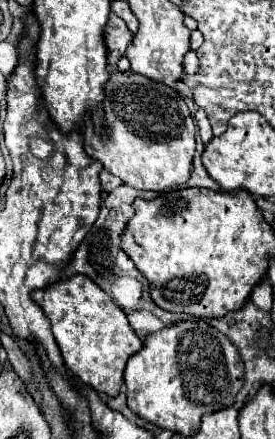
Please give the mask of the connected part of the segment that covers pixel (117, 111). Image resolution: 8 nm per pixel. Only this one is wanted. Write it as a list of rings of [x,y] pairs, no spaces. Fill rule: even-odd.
[[[114,71],[106,83],[106,135],[98,137],[92,123],[84,127],[84,151],[126,185],[144,191],[164,191],[190,179],[196,149],[196,125],[178,91],[132,71]]]

